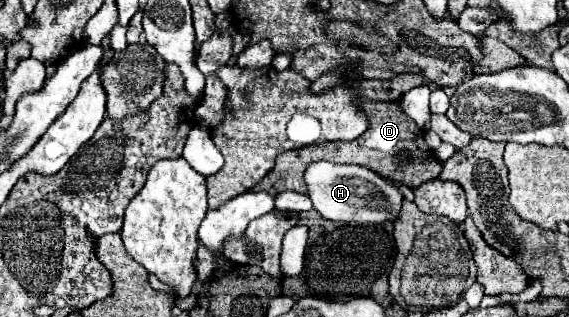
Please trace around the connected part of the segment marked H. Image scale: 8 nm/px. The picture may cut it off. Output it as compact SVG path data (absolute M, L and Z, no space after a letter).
M327 160L311 162L305 170L307 196L313 202L313 208L329 220L343 224L383 224L393 222L399 216L403 196L397 188L383 182L365 166L357 164L333 164Z

